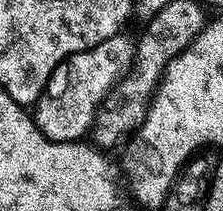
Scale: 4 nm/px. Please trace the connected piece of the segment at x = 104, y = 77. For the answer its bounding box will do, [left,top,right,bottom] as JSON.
[32,32,136,141]

